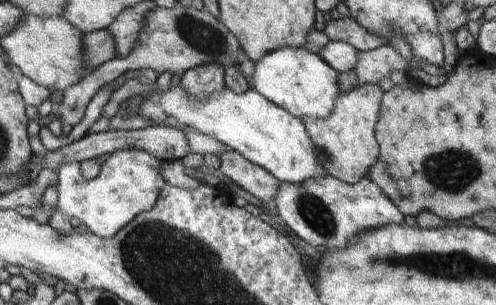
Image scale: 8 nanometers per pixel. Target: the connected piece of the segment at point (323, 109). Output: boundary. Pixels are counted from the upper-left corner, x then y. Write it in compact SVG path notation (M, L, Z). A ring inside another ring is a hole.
M277 48L275 51L267 52L263 59L256 63L254 79L249 85L254 84L256 92L259 92L263 97L271 100L275 105L282 107L296 118L322 120L334 110L337 96L340 94L339 74L317 52L309 51L307 48Z

